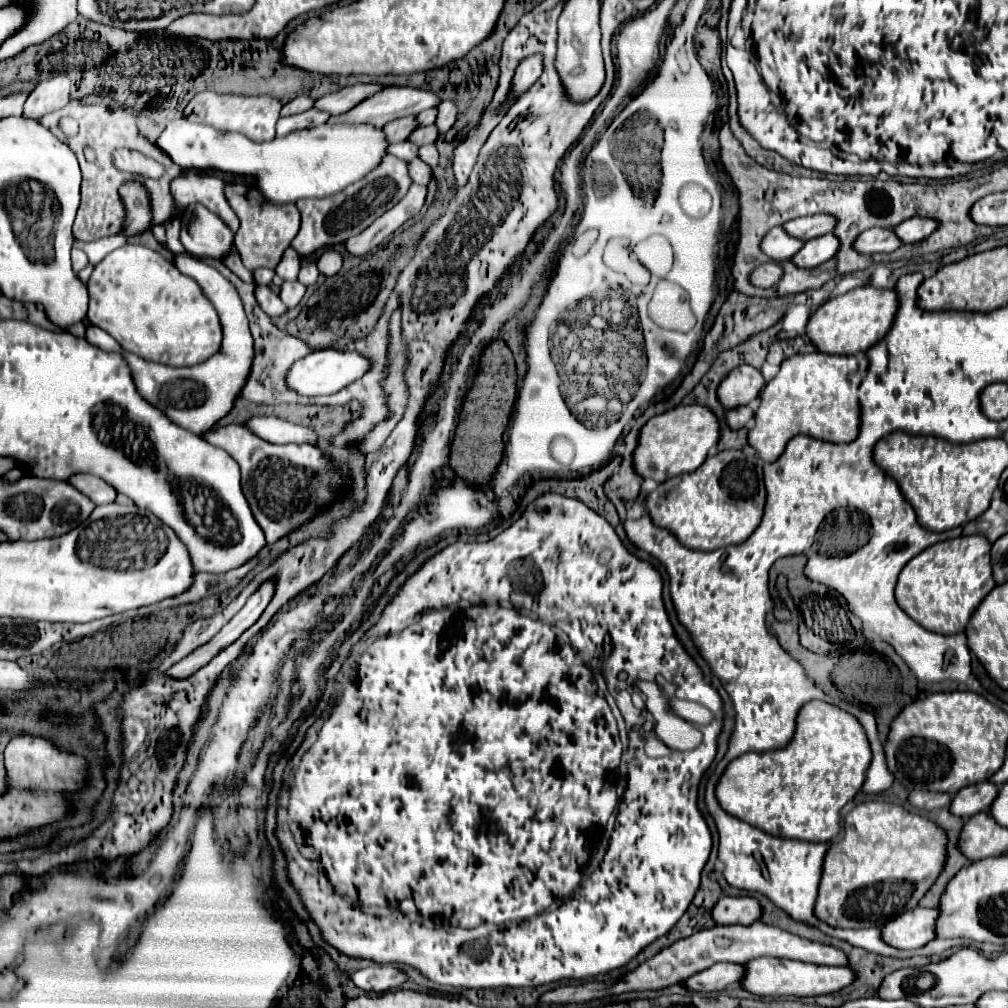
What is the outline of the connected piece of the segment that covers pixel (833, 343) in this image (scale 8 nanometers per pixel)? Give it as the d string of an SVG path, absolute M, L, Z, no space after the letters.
M861 286L849 290L847 294L833 296L821 308L813 312L807 324L807 334L819 352L827 354L855 354L867 352L879 340L887 336L893 326L895 314L899 310L899 294L895 288L875 288Z

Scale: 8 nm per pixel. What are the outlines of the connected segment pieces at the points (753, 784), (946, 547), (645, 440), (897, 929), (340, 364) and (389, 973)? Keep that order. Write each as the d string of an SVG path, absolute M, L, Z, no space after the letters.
M813 700L799 710L795 736L785 748L769 750L763 754L747 752L727 766L717 784L717 798L723 810L735 814L751 826L767 830L773 836L799 838L809 842L831 842L843 832L841 810L861 790L871 758L871 746L859 720L839 706L823 700Z
M959 536L937 542L905 564L895 588L897 604L923 628L937 634L963 632L975 608L995 588L991 572L991 544L985 536Z
M701 404L677 406L661 416L653 416L641 430L639 446L635 450L635 470L643 478L653 478L655 482L665 482L673 476L697 470L709 456L709 452L719 444L721 424L715 412Z
M915 908L915 912L905 912L903 916L891 920L891 924L883 926L883 938L887 940L887 944L895 946L895 948L921 948L925 944L929 944L931 940L937 938L937 920L941 916L939 908Z
M325 348L317 350L311 356L301 358L287 374L287 384L297 390L303 396L319 396L319 394L335 394L343 390L347 384L353 384L359 380L363 374L367 374L371 368L371 360L357 350L353 352L343 352L337 348Z
M373 964L369 968L363 968L351 976L353 984L367 990L367 992L387 992L393 988L403 986L409 978L407 974L397 966L379 966Z

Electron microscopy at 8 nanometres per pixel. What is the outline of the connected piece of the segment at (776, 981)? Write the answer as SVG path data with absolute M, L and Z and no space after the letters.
M759 958L745 964L747 976L743 978L743 988L757 996L825 996L839 992L857 980L857 972L849 966L817 966L799 960L781 960L781 958Z

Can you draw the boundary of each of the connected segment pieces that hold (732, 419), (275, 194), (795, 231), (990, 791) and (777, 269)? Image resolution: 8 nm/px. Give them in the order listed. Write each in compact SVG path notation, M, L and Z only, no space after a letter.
M739 406L739 408L727 412L727 424L729 424L733 430L745 428L745 426L753 420L753 414L755 414L753 408L749 408L749 406Z
M181 118L173 120L161 132L157 146L165 150L183 170L219 168L221 172L251 174L257 178L257 186L263 196L267 194L267 200L273 204L287 204L301 198L333 196L349 184L365 178L379 166L383 156L387 156L389 140L383 128L373 124L325 122L269 142L253 142L239 132L223 132L209 124L195 124Z
M815 214L815 216L807 216L807 218L795 218L795 220L789 220L787 224L783 224L783 228L791 236L801 238L805 242L833 232L835 226L837 226L837 220L835 220L835 216L829 216L829 214Z
M981 782L981 784L967 786L953 796L951 812L961 818L975 816L975 812L989 810L997 794L999 794L999 788L993 782Z
M773 262L761 264L761 266L755 268L755 272L751 274L751 282L753 282L755 286L761 286L761 288L775 286L781 278L783 278L783 268L781 268L779 264L773 264Z

